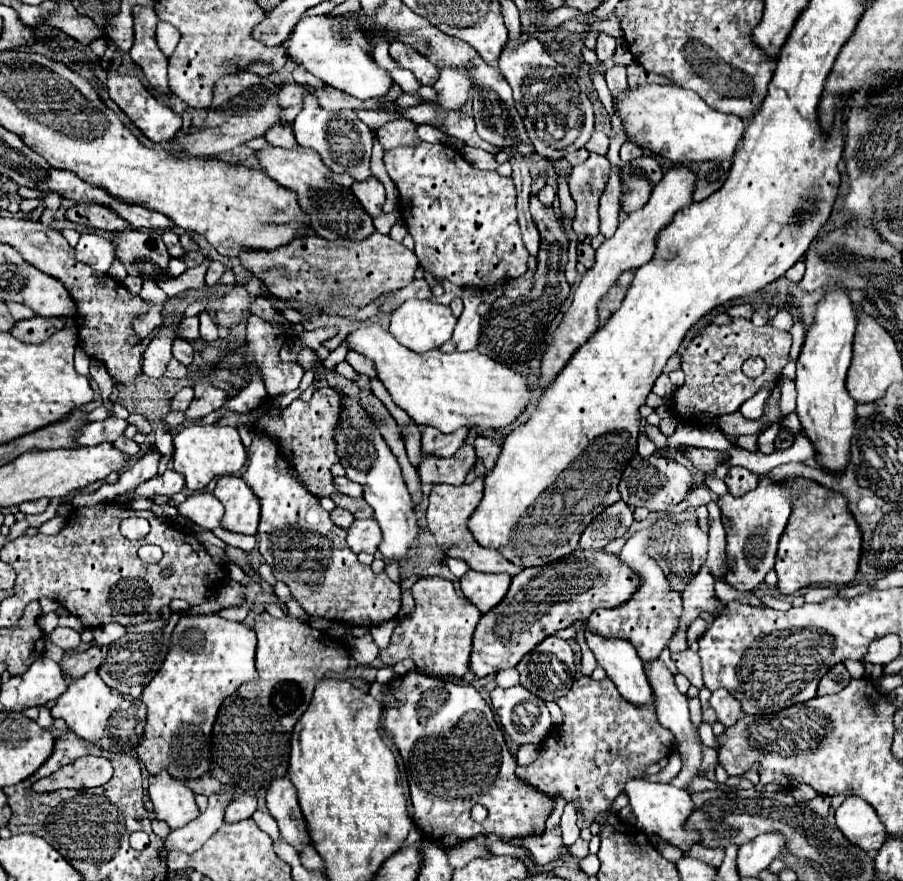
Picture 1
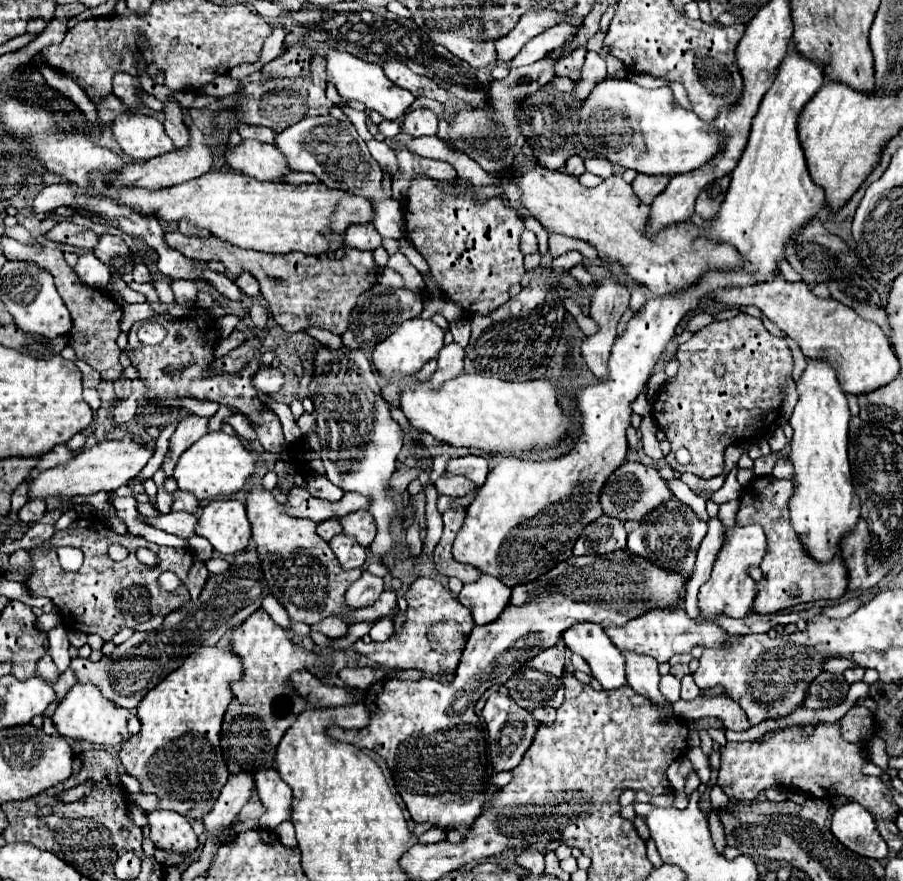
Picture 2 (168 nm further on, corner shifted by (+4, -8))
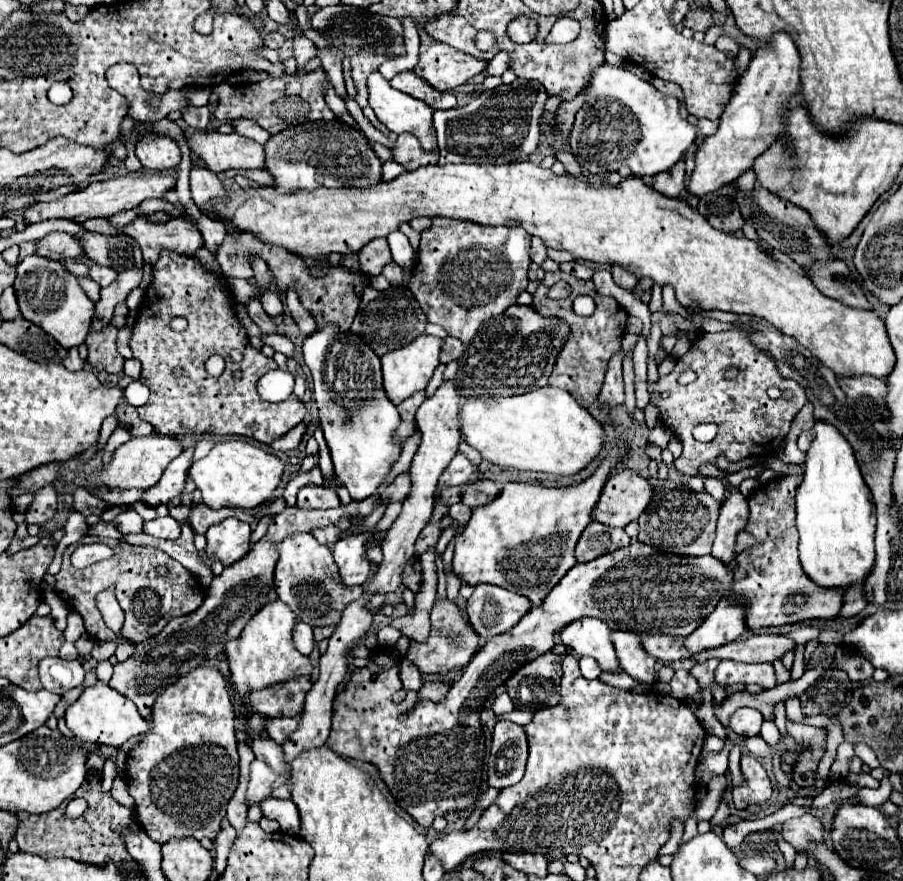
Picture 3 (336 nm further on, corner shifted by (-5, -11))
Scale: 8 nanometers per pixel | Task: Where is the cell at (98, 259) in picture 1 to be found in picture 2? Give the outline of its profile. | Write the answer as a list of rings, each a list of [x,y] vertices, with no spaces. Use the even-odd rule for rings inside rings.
[[[84,253],[80,255],[78,259],[78,265],[76,265],[76,275],[88,285],[88,287],[94,287],[94,289],[106,289],[108,281],[110,281],[110,271],[108,267],[98,261],[92,253]]]

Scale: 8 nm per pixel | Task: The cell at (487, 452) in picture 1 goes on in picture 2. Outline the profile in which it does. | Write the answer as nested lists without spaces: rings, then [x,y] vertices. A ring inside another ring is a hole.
[[[468,455],[468,457],[458,457],[458,459],[450,459],[446,465],[448,473],[454,475],[462,475],[468,477],[470,481],[474,481],[478,487],[484,485],[486,475],[488,475],[488,463],[484,457],[478,455]]]

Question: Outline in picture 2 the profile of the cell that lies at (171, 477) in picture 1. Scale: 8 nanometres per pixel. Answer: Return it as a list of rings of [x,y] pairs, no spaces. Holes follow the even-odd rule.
[[[176,491],[172,511],[186,511],[192,515],[200,515],[200,501],[188,491]]]

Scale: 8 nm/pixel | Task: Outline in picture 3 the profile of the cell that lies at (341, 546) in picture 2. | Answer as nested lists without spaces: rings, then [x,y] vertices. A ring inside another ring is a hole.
[[[359,534],[359,536],[347,536],[339,540],[333,548],[333,558],[339,566],[339,574],[345,584],[365,584],[369,578],[371,562],[365,554],[363,544],[371,538],[371,534]]]

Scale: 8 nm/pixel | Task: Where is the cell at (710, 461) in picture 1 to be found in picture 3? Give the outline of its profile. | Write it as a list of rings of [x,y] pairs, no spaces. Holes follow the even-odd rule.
[[[739,326],[731,328],[731,330],[725,330],[725,332],[717,332],[717,334],[703,334],[701,338],[697,338],[689,352],[677,360],[677,366],[675,366],[675,374],[671,372],[669,376],[665,378],[659,378],[655,388],[653,388],[655,396],[653,396],[653,404],[659,408],[661,412],[661,420],[663,420],[663,426],[673,432],[675,436],[679,436],[681,444],[683,444],[683,454],[679,458],[675,458],[675,468],[681,472],[681,474],[687,474],[687,476],[699,476],[699,468],[707,462],[715,464],[715,458],[723,452],[727,456],[729,462],[737,462],[741,458],[747,458],[747,456],[765,456],[765,454],[775,454],[787,432],[789,432],[789,426],[795,418],[795,414],[801,410],[801,406],[807,402],[807,396],[805,396],[805,390],[795,382],[795,380],[789,380],[789,378],[783,378],[779,374],[779,368],[775,366],[775,360],[769,356],[769,354],[763,354],[763,350],[759,350],[757,346],[751,346],[751,338],[747,338],[747,330],[739,330]],[[729,366],[737,366],[739,368],[739,376],[735,380],[725,380],[723,378],[723,370],[729,368]],[[685,368],[691,368],[695,374],[697,374],[697,380],[687,384],[687,386],[681,386],[677,382],[677,376],[685,370]],[[771,386],[777,386],[779,390],[793,390],[793,400],[783,400],[783,398],[769,398],[767,396],[767,390]],[[703,422],[715,422],[719,426],[719,432],[717,436],[703,444],[703,442],[697,442],[693,438],[693,428],[697,424],[703,424]]]

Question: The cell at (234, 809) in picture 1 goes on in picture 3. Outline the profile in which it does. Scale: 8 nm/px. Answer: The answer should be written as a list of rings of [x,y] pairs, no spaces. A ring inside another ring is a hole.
[[[265,798],[259,806],[261,806],[261,812],[265,818],[279,822],[283,832],[289,832],[291,836],[299,834],[299,812],[297,812],[295,802]]]

